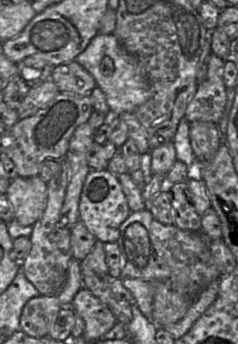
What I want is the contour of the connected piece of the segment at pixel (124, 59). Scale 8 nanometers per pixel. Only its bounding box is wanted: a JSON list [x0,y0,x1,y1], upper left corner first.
[74,34,151,115]

